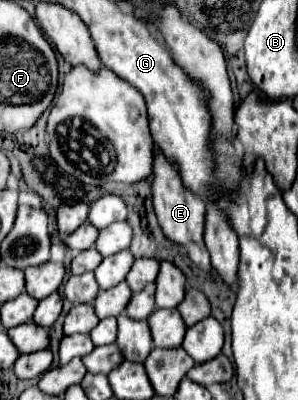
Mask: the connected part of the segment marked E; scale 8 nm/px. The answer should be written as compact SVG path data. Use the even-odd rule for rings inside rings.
M157 149L155 153L155 165L153 165L153 205L159 217L159 225L165 233L165 237L181 247L187 249L187 257L203 271L211 273L211 259L203 243L203 229L205 229L205 201L201 197L193 195L189 189L185 189L179 171L175 165L171 165L165 155Z

